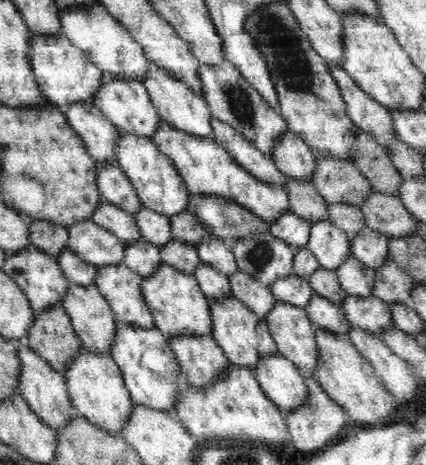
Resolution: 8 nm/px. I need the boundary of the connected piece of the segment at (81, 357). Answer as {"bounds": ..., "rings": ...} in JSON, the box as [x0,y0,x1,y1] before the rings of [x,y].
{"bounds":[62,347,135,433],"rings":[[[85,347],[74,356],[66,372],[62,372],[68,383],[68,397],[72,407],[80,417],[86,417],[91,424],[104,428],[110,433],[122,433],[130,421],[130,414],[135,402],[126,389],[124,375],[116,361],[106,352],[90,352]]]}

